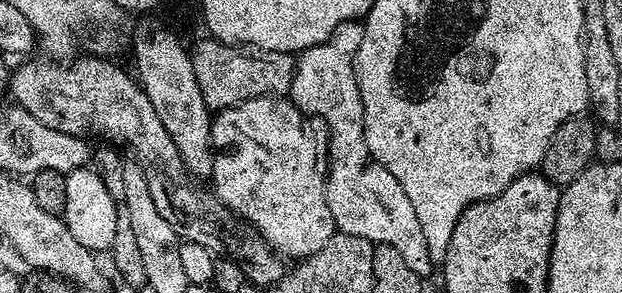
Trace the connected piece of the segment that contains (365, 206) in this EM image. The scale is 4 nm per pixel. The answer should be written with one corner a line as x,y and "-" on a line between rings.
361,22
341,23
329,39
301,52
294,64
288,98
307,116
321,120
328,132
326,200
335,228
343,235
364,237
375,245
389,245
408,261
412,273
426,277
433,267
435,270
436,263
430,257
428,241
424,241
416,209
408,201
408,193
400,189
400,181
370,156
364,141
364,105
354,72
354,54
363,37

